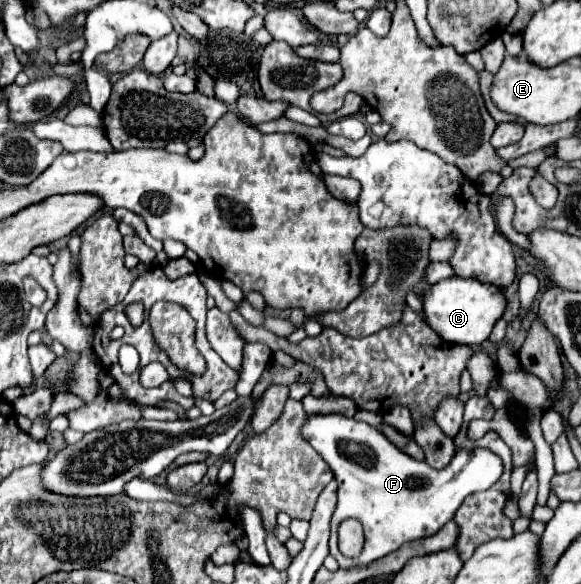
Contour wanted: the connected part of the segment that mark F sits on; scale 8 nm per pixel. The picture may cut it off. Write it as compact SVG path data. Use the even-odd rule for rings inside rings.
M308 414L300 434L336 474L337 504L330 523L330 555L338 560L340 568L370 564L406 542L436 534L454 518L466 496L488 490L504 470L502 460L486 448L456 450L446 468L434 470L426 462L402 454L378 428L342 414ZM346 518L356 518L364 526L366 544L360 558L344 558L338 550L338 526Z

